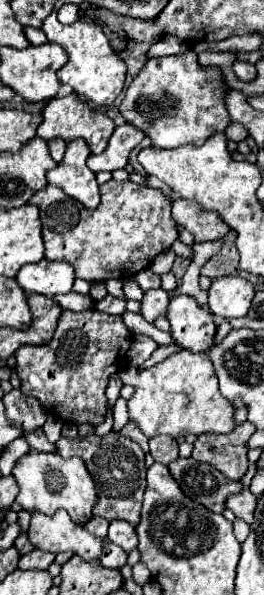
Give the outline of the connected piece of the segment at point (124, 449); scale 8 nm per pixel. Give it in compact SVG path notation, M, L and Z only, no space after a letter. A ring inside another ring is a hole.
M93 433L89 437L75 437L75 439L61 437L55 445L61 457L75 457L75 455L81 457L89 473L95 477L99 501L93 509L93 515L101 515L107 521L125 519L131 525L139 523L141 501L145 491L145 453L135 441L123 437L121 433L107 433L103 437Z

